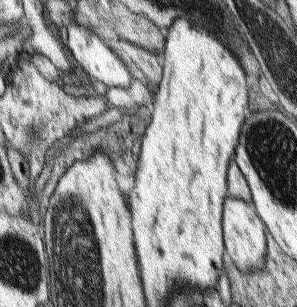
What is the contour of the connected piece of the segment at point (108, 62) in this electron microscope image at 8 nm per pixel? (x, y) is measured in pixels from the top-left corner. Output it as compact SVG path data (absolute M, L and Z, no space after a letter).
M74 20L67 24L67 47L71 55L84 71L92 78L107 87L117 86L128 89L135 81L129 68L105 44L103 38L95 34L95 30L85 28Z

